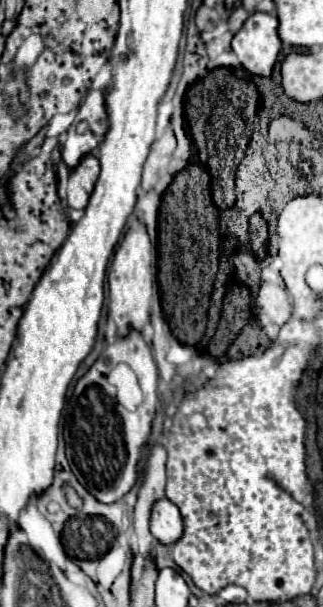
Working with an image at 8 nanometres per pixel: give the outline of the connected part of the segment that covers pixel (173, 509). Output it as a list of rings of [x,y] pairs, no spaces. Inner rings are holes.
[[[160,498],[152,506],[150,516],[150,532],[162,542],[162,544],[174,544],[182,536],[182,516],[174,502],[168,498]]]

